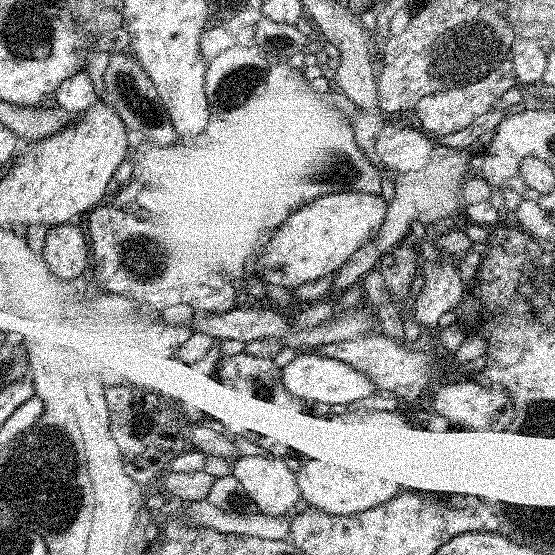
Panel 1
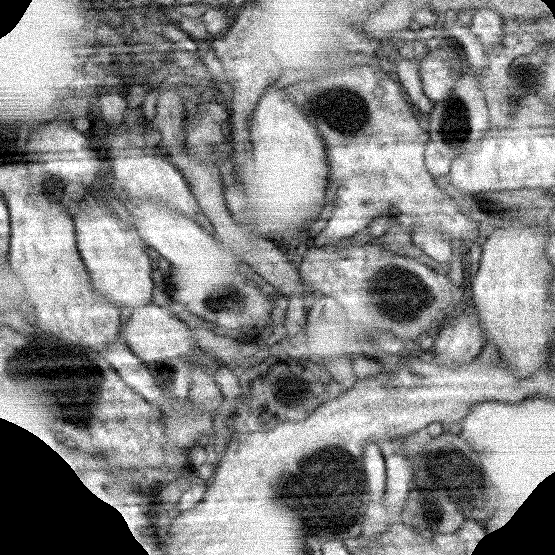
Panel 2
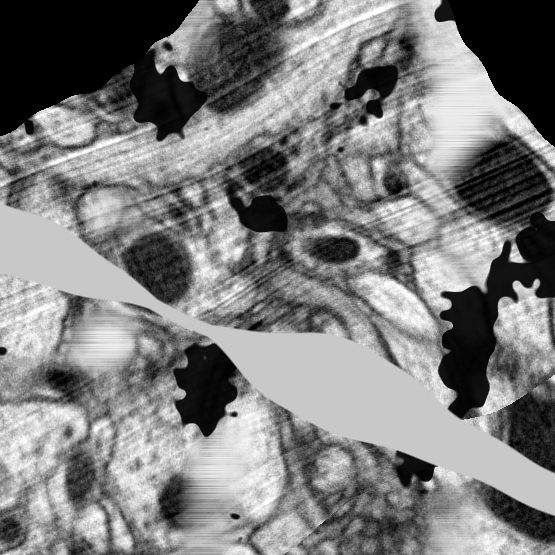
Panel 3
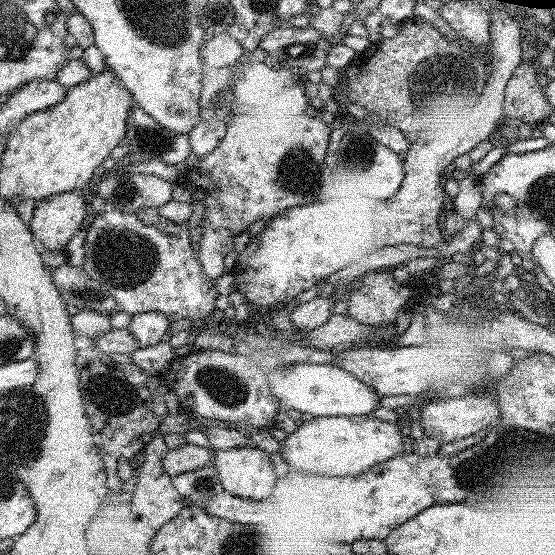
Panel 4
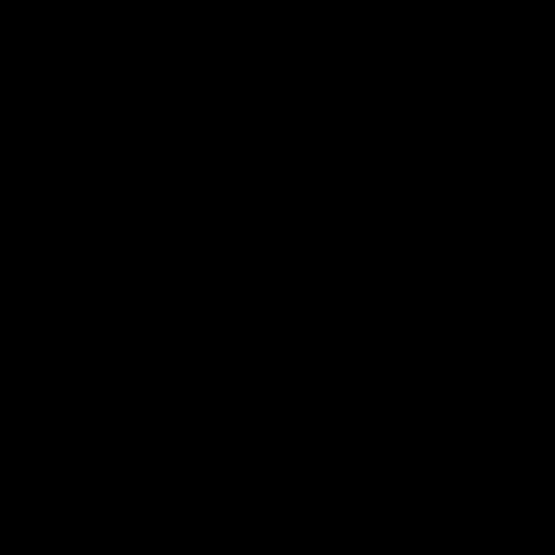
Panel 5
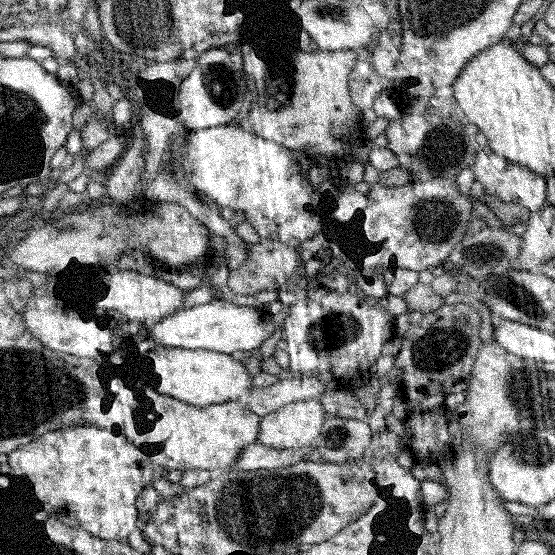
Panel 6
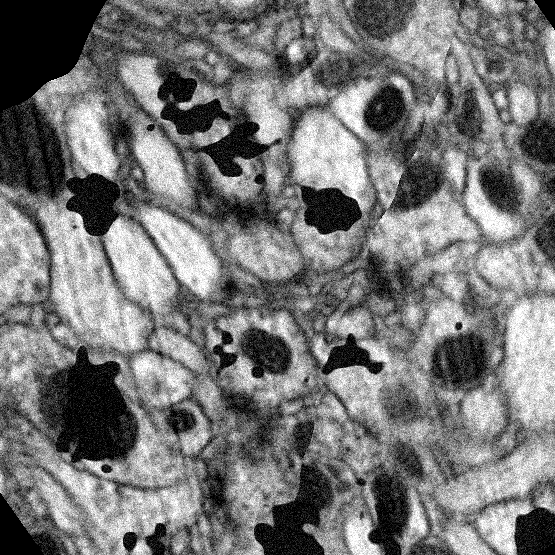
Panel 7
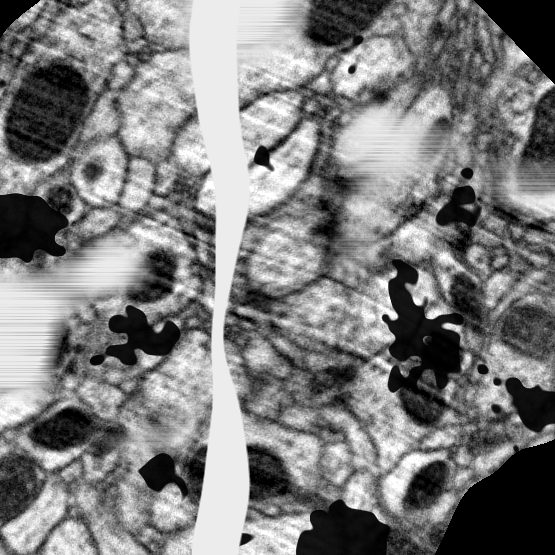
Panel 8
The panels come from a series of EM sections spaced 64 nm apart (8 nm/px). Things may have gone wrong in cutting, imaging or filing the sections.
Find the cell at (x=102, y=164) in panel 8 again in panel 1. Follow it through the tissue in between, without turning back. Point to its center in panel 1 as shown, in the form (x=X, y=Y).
(x=272, y=485)

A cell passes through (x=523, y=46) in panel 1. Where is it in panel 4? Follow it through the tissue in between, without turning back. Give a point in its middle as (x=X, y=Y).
(x=524, y=100)

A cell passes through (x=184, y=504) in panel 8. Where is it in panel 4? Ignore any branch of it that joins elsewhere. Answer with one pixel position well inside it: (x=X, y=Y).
(x=55, y=221)

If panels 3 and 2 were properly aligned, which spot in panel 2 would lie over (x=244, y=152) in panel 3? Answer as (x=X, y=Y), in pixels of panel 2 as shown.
(x=312, y=408)

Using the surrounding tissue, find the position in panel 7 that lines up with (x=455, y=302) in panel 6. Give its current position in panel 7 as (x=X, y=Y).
(x=350, y=467)

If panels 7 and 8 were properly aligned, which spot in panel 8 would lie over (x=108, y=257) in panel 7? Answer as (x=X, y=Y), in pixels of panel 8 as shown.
(x=251, y=103)

